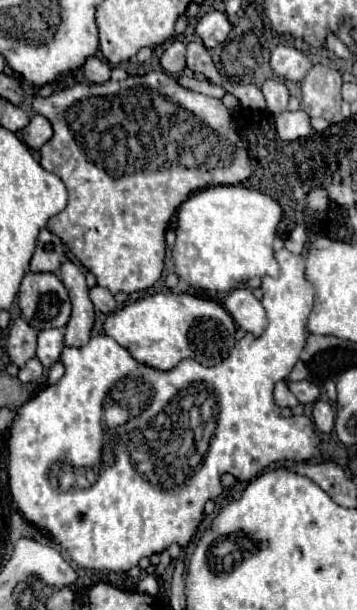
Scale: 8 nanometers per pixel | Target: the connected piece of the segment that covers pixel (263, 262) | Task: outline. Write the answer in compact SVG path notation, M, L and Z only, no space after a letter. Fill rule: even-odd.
M217 185L193 193L177 209L175 271L187 285L203 291L231 291L251 277L279 275L273 239L283 217L281 205L243 185Z

